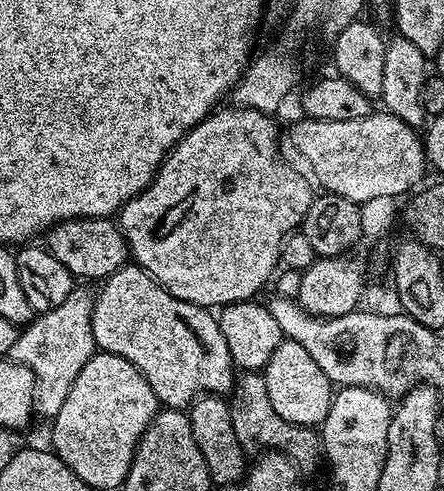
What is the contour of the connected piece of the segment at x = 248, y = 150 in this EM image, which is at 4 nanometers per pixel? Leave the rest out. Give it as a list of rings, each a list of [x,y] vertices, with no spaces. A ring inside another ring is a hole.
[[[239,107],[217,108],[203,121],[200,121],[188,134],[182,138],[174,148],[168,152],[154,179],[137,197],[132,197],[120,206],[118,224],[122,235],[128,240],[128,252],[131,260],[148,274],[170,295],[182,299],[186,303],[203,305],[205,307],[223,307],[235,301],[251,301],[257,296],[256,292],[264,284],[273,280],[280,265],[280,248],[293,233],[303,226],[306,211],[310,211],[310,203],[314,196],[314,185],[307,176],[303,177],[296,169],[291,169],[280,158],[280,141],[276,138],[276,125],[271,116],[262,111],[242,109]]]

